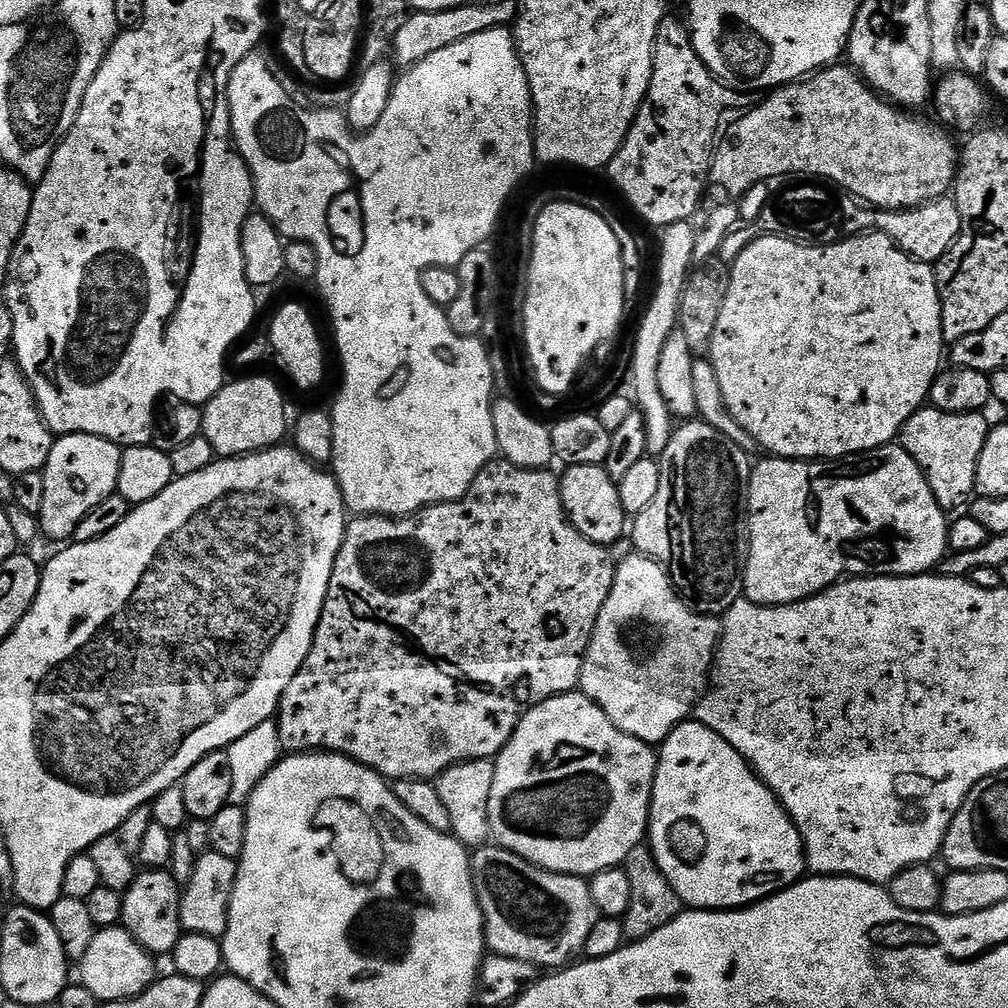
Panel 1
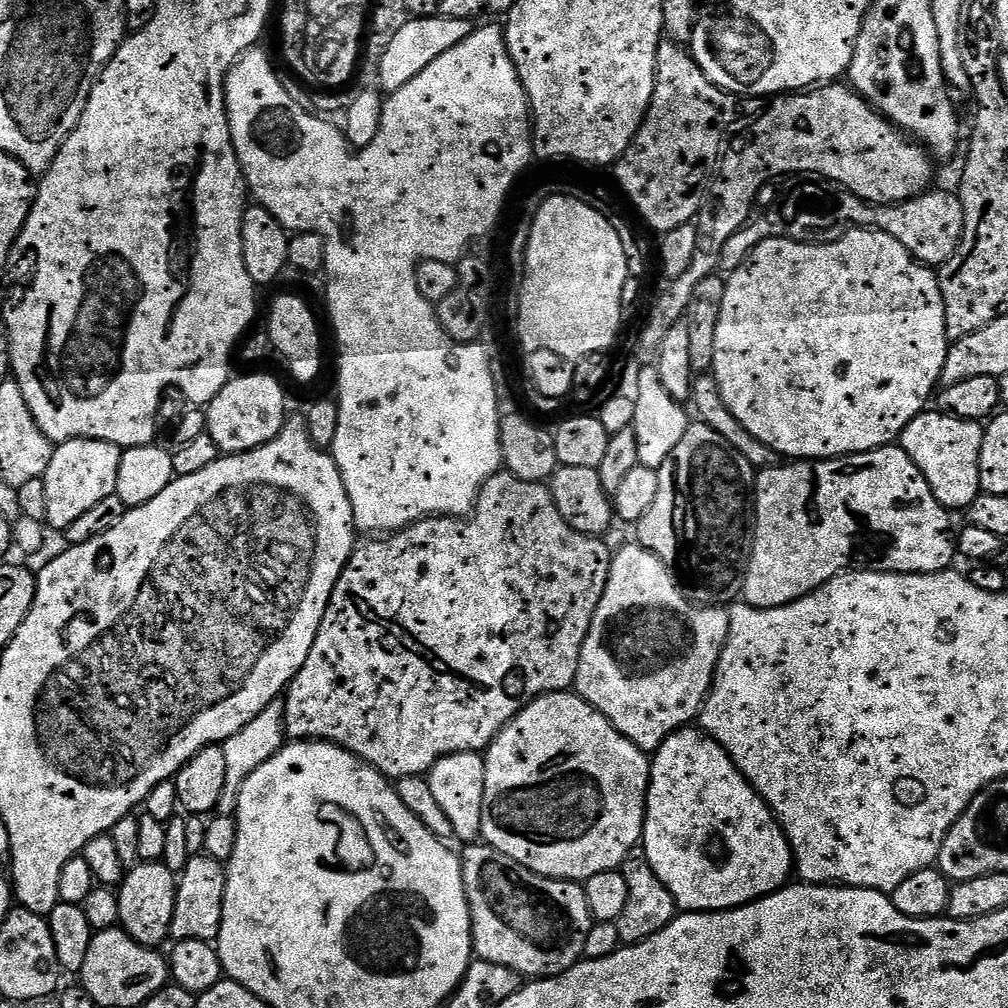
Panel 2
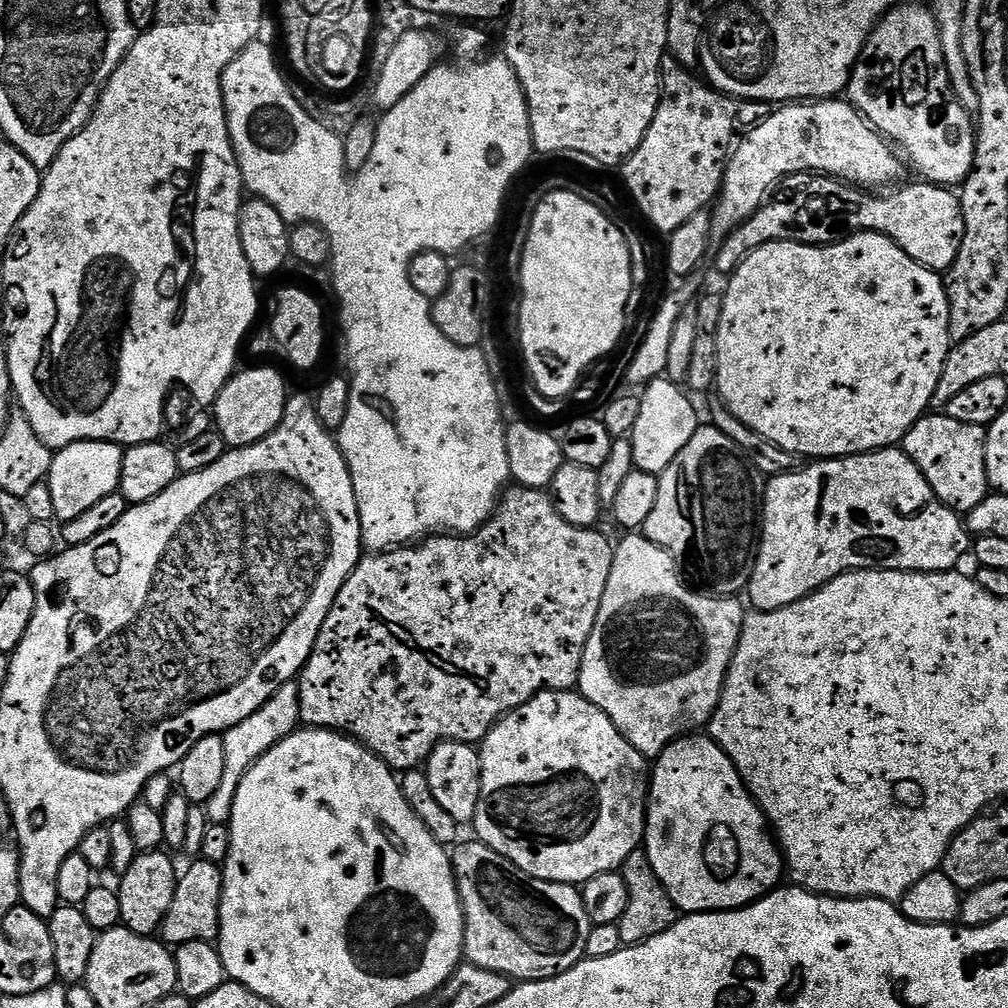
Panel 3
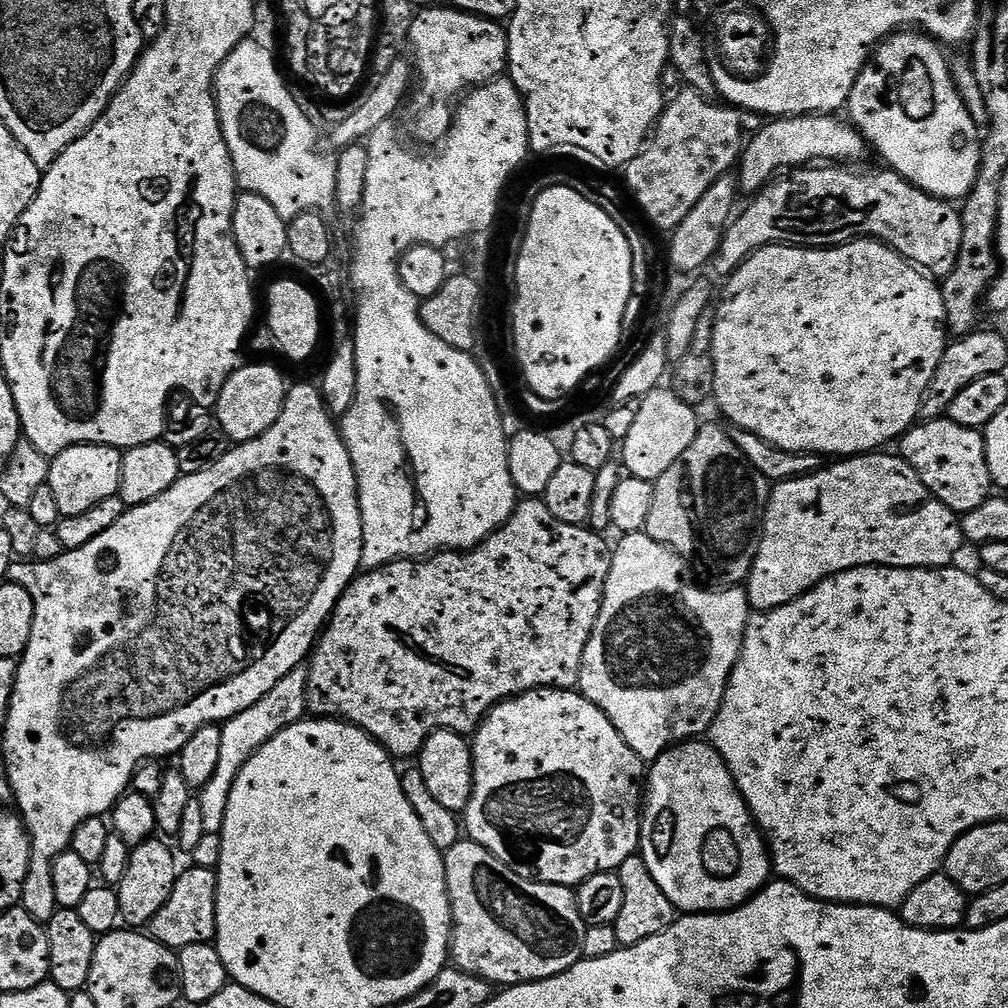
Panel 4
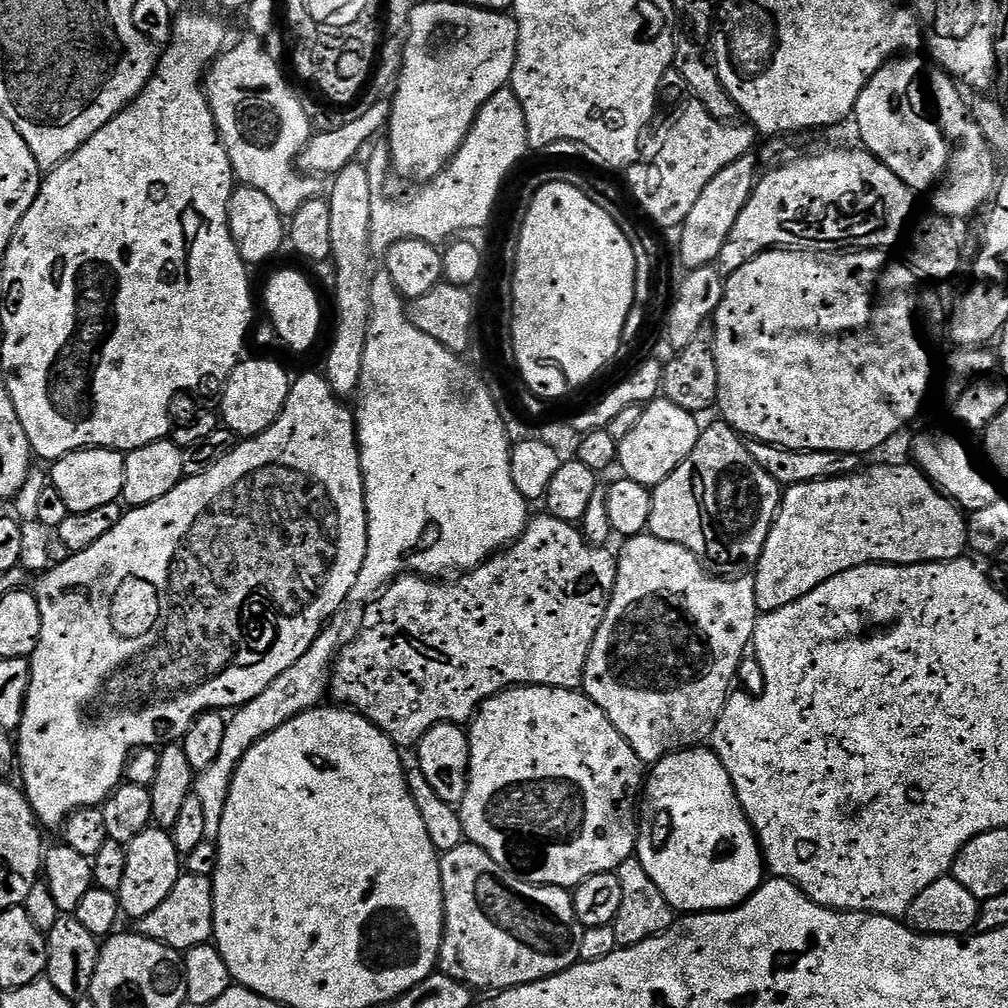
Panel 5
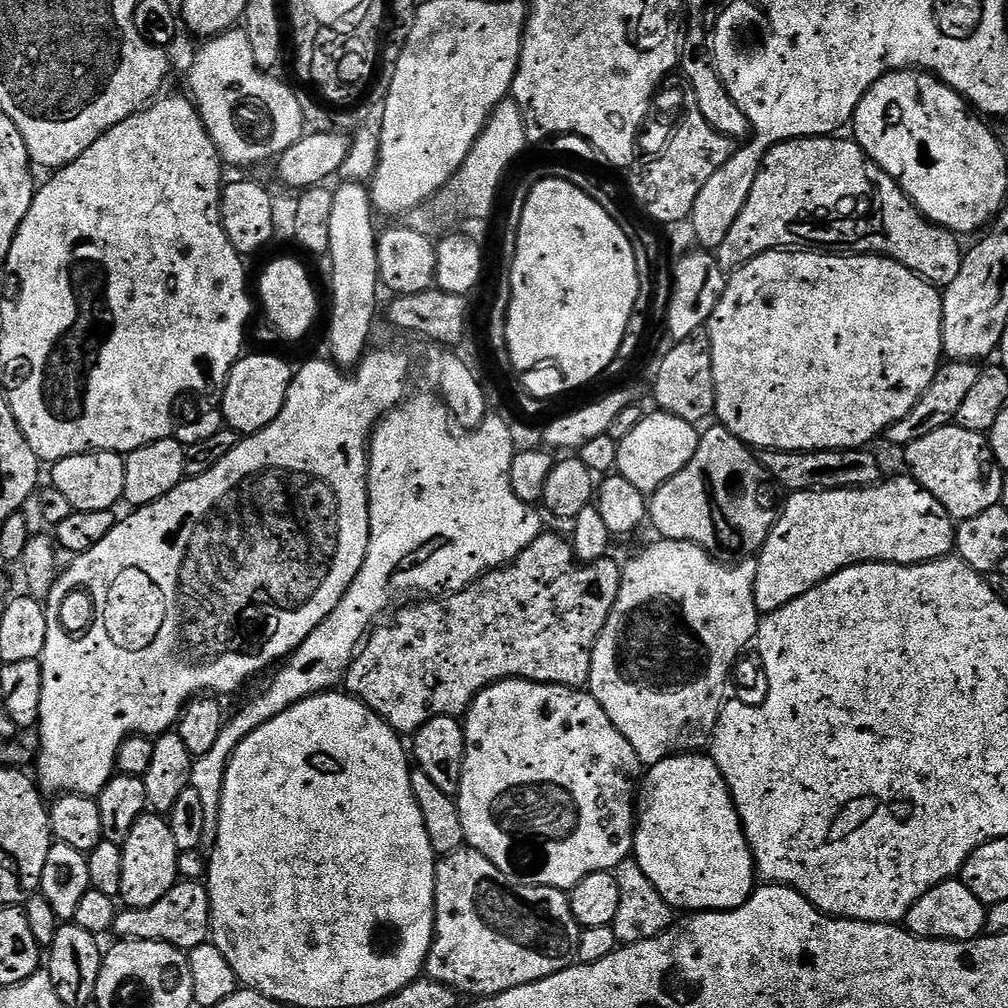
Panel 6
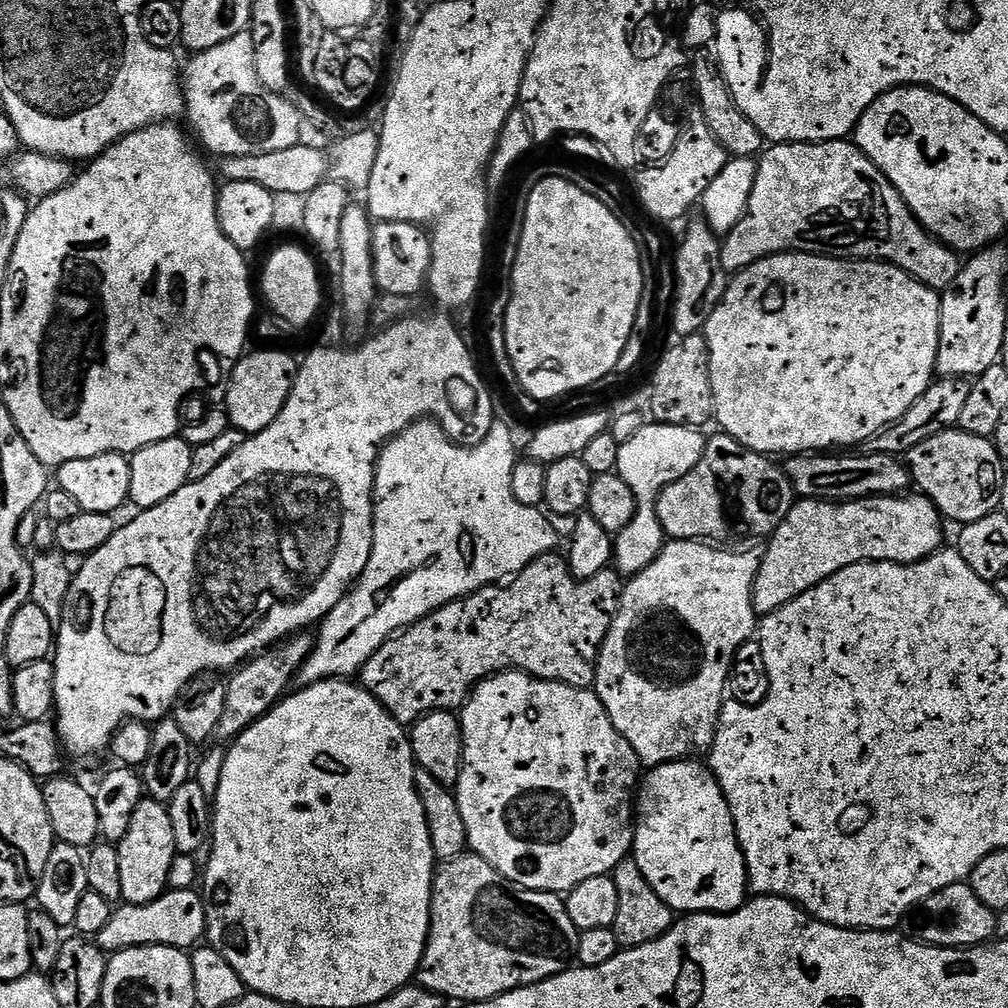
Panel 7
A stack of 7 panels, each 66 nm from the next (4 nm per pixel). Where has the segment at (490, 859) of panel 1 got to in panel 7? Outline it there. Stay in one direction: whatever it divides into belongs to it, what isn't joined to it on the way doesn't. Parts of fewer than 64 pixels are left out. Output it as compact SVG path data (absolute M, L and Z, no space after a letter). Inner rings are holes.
M475 854L443 861L432 877L432 917L422 954L418 983L421 988L452 1000L492 1000L515 988L525 988L568 971L576 955L580 933L570 922L565 897L555 892L535 892L510 882L490 862Z

